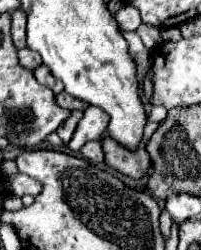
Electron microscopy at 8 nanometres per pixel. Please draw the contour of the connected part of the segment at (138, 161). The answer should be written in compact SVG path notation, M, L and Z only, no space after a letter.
M147 122L145 126L145 140L141 144L141 148L137 152L129 152L127 148L119 146L115 140L111 140L109 136L103 138L103 152L105 152L105 164L111 166L113 170L129 176L129 178L141 178L145 176L151 160L149 154L145 152L145 144L151 138L151 134L157 130L159 124L155 122Z

